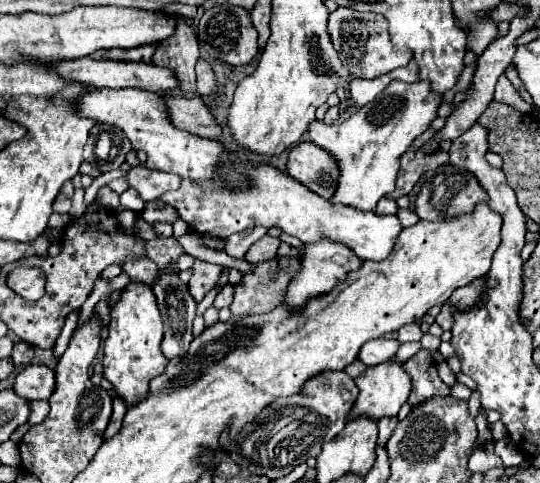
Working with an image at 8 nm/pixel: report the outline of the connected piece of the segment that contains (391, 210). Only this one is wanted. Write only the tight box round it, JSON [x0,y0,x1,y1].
[375,197,399,215]

